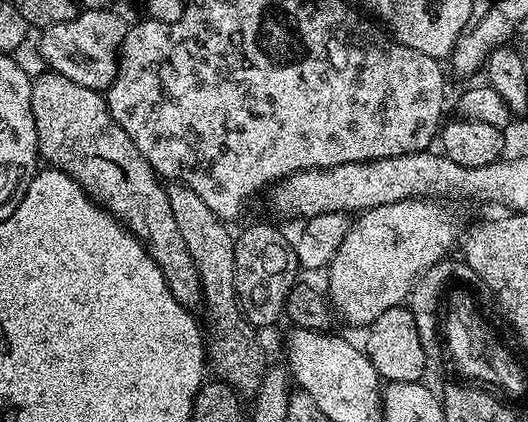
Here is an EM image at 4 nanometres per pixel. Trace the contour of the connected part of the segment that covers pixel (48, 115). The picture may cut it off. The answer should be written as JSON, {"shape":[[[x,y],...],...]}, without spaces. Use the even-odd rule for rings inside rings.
{"shape":[[[50,69],[32,79],[30,105],[34,113],[36,149],[39,158],[43,162],[45,159],[48,162],[45,164],[49,168],[66,173],[74,181],[78,181],[81,189],[94,202],[116,216],[137,239],[146,243],[153,261],[162,269],[171,296],[189,311],[199,310],[203,306],[201,278],[198,277],[197,266],[194,265],[186,241],[178,230],[178,224],[174,222],[174,213],[170,210],[170,199],[165,184],[155,169],[149,165],[146,157],[135,147],[134,141],[111,116],[105,96],[94,89],[86,89],[86,85],[78,85],[78,81],[70,81],[70,77],[62,77]]]}

